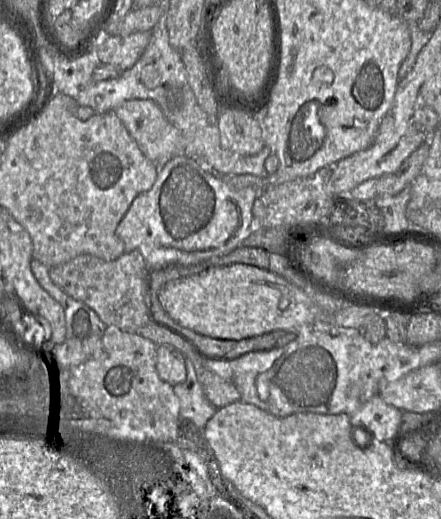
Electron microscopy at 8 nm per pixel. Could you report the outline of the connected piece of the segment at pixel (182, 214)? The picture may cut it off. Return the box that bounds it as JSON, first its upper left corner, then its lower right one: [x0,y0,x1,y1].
[116,156,260,270]

